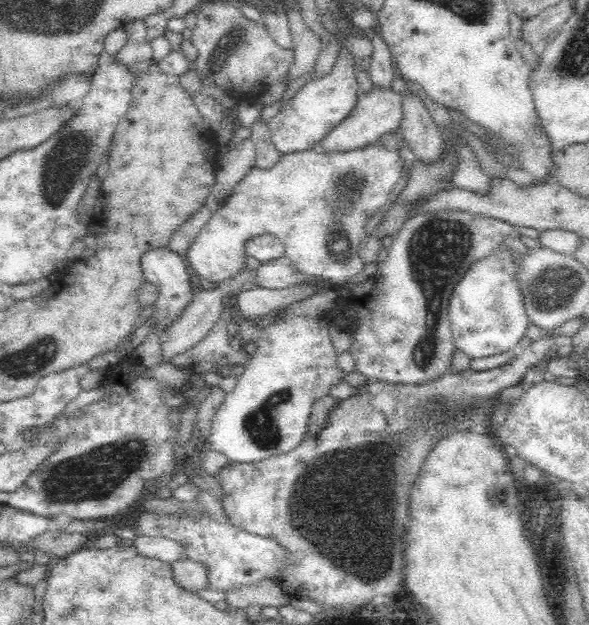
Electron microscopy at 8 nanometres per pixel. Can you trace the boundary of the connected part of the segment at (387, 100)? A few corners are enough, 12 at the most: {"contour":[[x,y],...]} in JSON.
{"contour":[[375,84],[320,144],[348,150],[398,133],[400,93]]}

